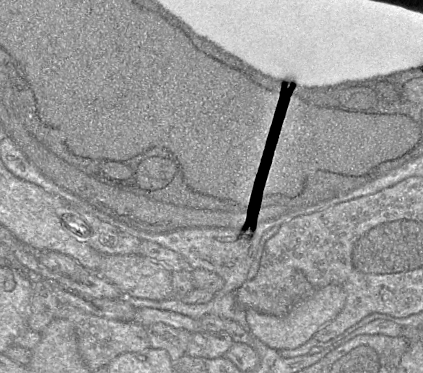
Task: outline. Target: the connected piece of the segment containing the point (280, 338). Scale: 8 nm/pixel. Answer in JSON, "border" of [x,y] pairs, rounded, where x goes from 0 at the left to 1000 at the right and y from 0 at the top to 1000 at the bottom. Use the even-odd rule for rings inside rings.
{"border":[[[773,764],[745,772],[742,786],[726,802],[709,807],[671,850],[652,850],[584,828],[582,853],[600,903],[631,928],[652,936],[697,936],[740,906],[747,890],[783,863],[811,828],[818,807],[813,777],[794,764]]]}

